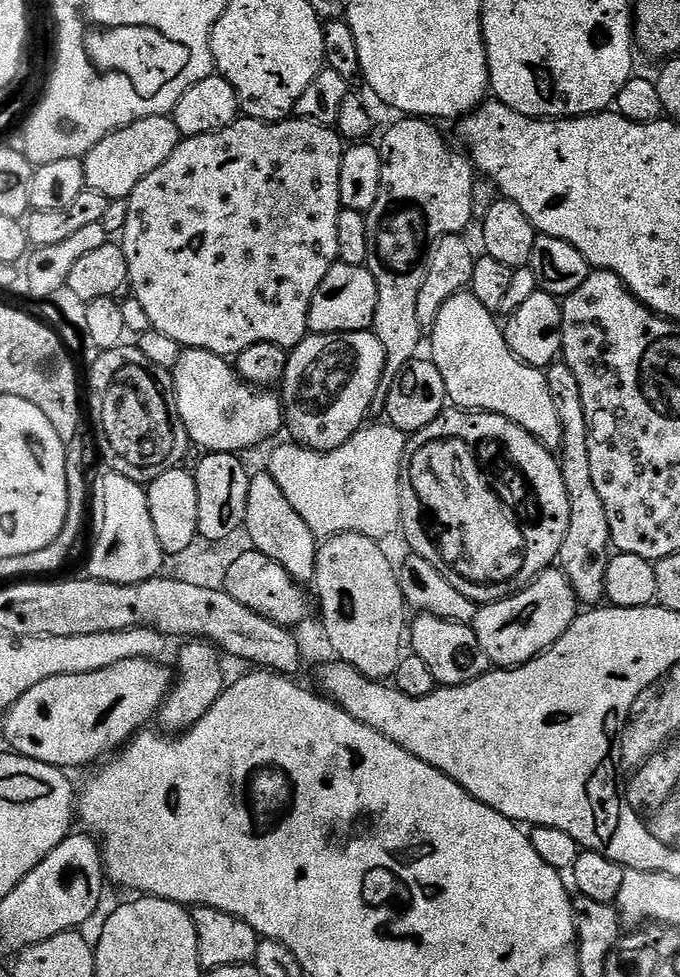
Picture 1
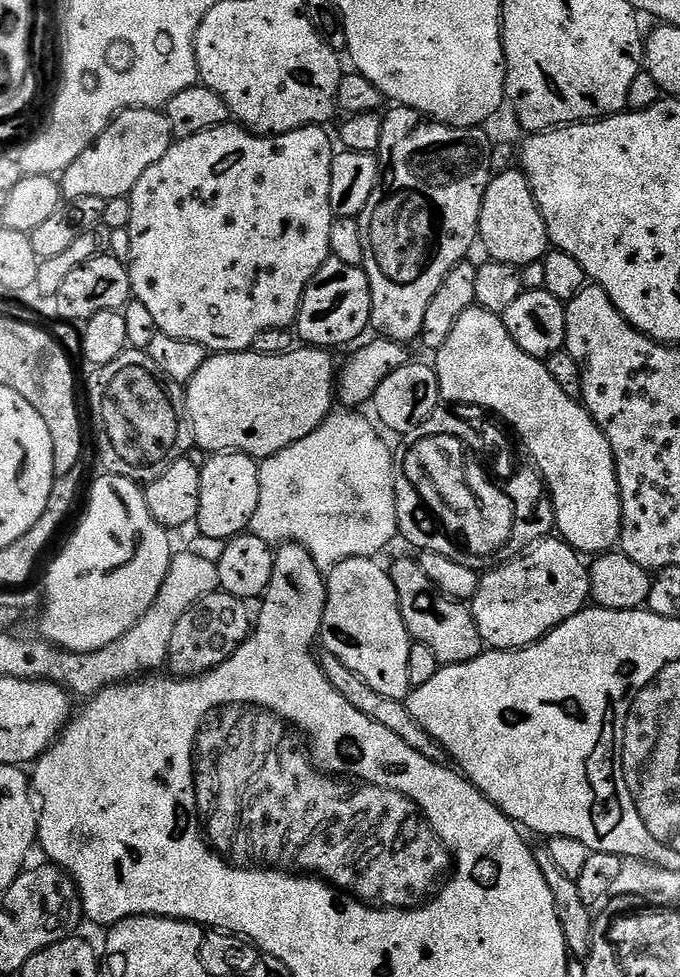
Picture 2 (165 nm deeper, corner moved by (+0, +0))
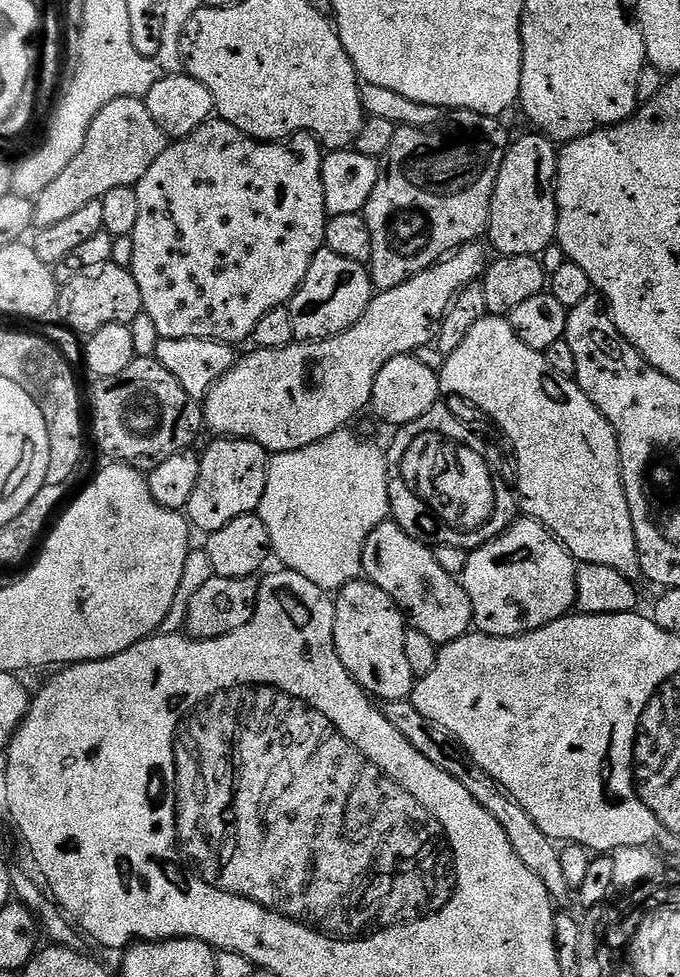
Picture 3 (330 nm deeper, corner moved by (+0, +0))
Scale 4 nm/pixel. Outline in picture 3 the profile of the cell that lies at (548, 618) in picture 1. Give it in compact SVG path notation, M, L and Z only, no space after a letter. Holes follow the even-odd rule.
M517 519L502 535L469 551L462 583L470 598L475 631L486 636L521 636L569 615L576 602L577 567L564 545L537 520Z

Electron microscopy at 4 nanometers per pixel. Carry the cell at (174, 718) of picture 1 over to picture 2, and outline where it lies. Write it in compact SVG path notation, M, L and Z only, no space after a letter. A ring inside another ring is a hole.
M214 591L198 598L178 622L174 635L170 637L170 654L167 667L177 678L204 676L217 668L226 658L234 654L248 641L254 627L253 613L248 613L249 605L228 592Z

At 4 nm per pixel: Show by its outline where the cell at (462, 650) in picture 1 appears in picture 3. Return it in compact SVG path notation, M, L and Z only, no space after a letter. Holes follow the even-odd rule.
M385 522L373 530L370 538L366 538L366 546L362 554L362 572L371 584L386 590L386 594L390 594L392 601L400 607L401 612L410 621L411 627L426 634L430 642L443 646L469 635L473 627L472 607L463 583L457 577L446 574L446 570L438 566L435 551L422 541L410 538L410 534L402 530L402 526L398 526L395 522Z

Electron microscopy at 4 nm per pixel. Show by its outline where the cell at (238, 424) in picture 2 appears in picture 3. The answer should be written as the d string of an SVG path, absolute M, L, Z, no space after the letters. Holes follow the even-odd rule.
M480 242L463 244L426 271L402 282L402 286L377 291L370 306L366 306L366 314L362 314L350 330L328 340L297 342L282 350L256 348L249 356L241 355L234 367L204 397L204 428L212 431L211 435L216 438L253 440L269 454L302 450L302 446L322 442L322 438L330 438L330 434L347 429L351 425L348 423L364 407L367 409L371 405L374 382L382 366L399 356L411 356L435 341L452 299L466 285L477 283L483 277L490 263L487 251L489 249Z

